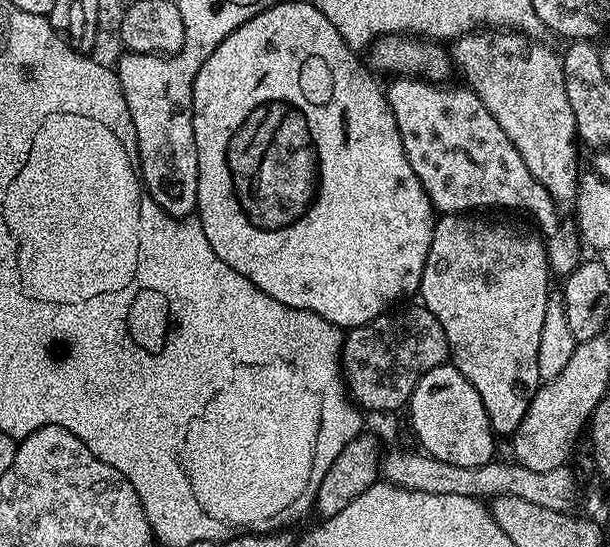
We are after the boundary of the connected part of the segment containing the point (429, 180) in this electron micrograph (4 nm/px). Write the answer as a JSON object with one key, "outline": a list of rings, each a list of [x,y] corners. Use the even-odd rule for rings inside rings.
{"outline":[[[394,76],[389,82],[390,86],[385,87],[386,99],[404,144],[404,156],[408,156],[408,164],[412,164],[412,172],[416,172],[435,211],[439,215],[469,215],[471,212],[490,212],[486,210],[523,210],[539,226],[537,229],[545,241],[551,271],[559,276],[572,273],[580,261],[580,239],[575,223],[562,219],[562,214],[558,211],[561,210],[559,203],[555,202],[548,188],[544,188],[544,184],[540,184],[540,180],[528,172],[528,164],[524,164],[520,152],[516,152],[516,144],[504,136],[504,128],[496,124],[492,112],[484,108],[474,91],[462,84],[450,86],[451,84],[427,82],[424,78],[409,76]]]}

